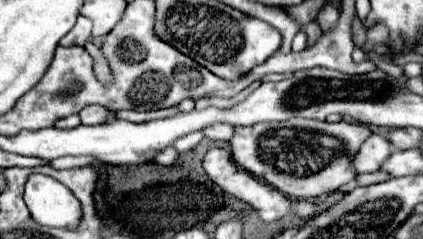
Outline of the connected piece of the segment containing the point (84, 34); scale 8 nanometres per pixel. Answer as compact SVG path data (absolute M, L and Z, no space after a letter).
M77 16L77 24L73 26L73 30L61 38L61 46L71 46L71 44L79 44L83 46L87 40L91 38L91 22L85 16Z

